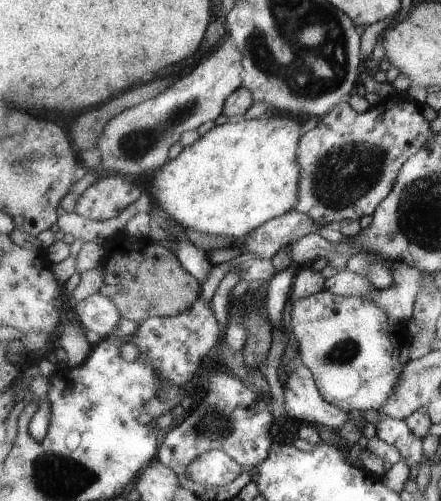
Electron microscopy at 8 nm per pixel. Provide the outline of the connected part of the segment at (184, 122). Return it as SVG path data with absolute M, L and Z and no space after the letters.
M224 38L216 46L206 48L205 57L205 60L198 64L189 75L178 79L157 97L116 115L105 126L105 133L100 137L98 146L102 160L100 170L114 172L115 174L122 173L125 176L129 176L129 178L133 175L140 176L140 174L153 176L169 161L168 154L170 154L170 148L176 142L180 142L184 132L196 130L202 124L206 124L210 120L214 121L220 116L228 96L243 86L243 72L245 69L243 54L236 43L233 43L231 39Z

